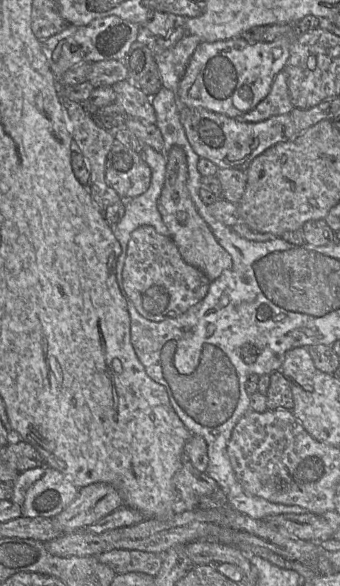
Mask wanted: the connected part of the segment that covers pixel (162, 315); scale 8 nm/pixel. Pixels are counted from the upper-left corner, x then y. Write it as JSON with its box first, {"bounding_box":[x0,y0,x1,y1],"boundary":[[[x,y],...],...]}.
{"bounding_box":[122,225,211,322],"boundary":[[[149,225],[131,233],[122,277],[124,290],[138,313],[155,322],[180,316],[199,303],[211,282],[201,270],[184,261],[169,236],[159,234]]]}

